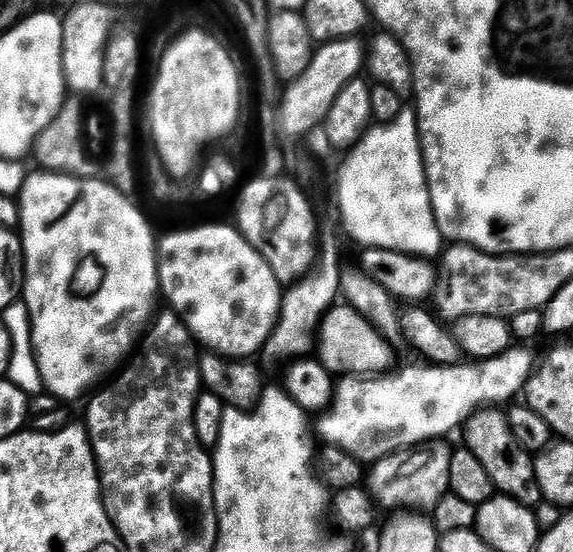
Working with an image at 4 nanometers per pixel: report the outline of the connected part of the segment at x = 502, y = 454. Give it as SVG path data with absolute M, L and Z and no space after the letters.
M475 410L463 424L463 431L463 446L470 453L474 453L478 461L482 461L486 473L490 473L490 481L494 481L499 494L509 495L514 501L530 508L535 508L536 504L541 502L542 496L536 480L536 464L533 456L516 442L508 424L508 416L503 410Z

